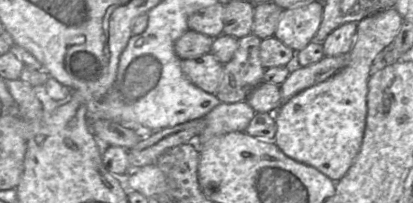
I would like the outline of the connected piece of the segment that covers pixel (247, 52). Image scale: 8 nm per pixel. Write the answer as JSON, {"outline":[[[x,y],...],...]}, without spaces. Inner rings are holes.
{"outline":[[[250,33],[238,40],[238,47],[229,62],[223,66],[221,82],[215,93],[222,103],[237,103],[245,101],[249,93],[263,82],[265,69],[260,60],[261,39]]]}

